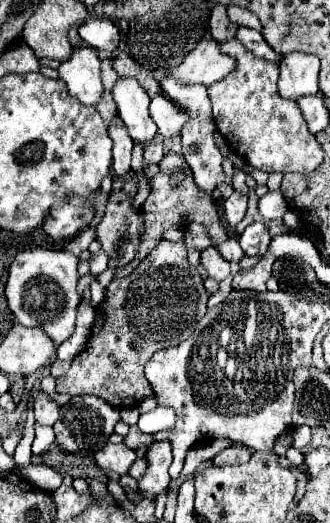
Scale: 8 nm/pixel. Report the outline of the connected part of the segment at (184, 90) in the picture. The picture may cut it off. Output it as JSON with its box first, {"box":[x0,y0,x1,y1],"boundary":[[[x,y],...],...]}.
{"box":[160,77,226,192],"boundary":[[[165,77],[160,82],[160,88],[165,96],[176,102],[176,106],[180,106],[180,110],[184,110],[188,114],[188,122],[184,126],[184,130],[180,130],[180,138],[182,138],[182,156],[186,158],[196,184],[204,190],[204,192],[212,192],[216,188],[218,182],[226,182],[226,174],[222,172],[222,154],[218,150],[218,144],[214,140],[216,134],[216,122],[212,118],[212,110],[210,110],[210,98],[208,98],[207,88],[200,84],[180,84],[173,78]]]}

